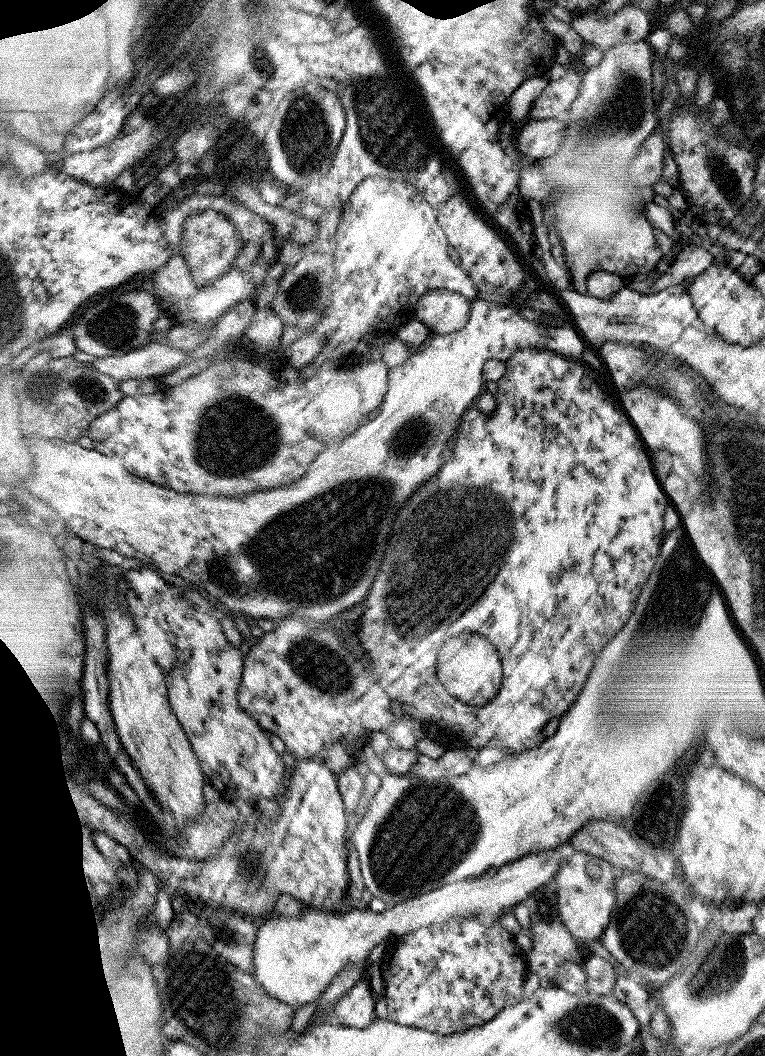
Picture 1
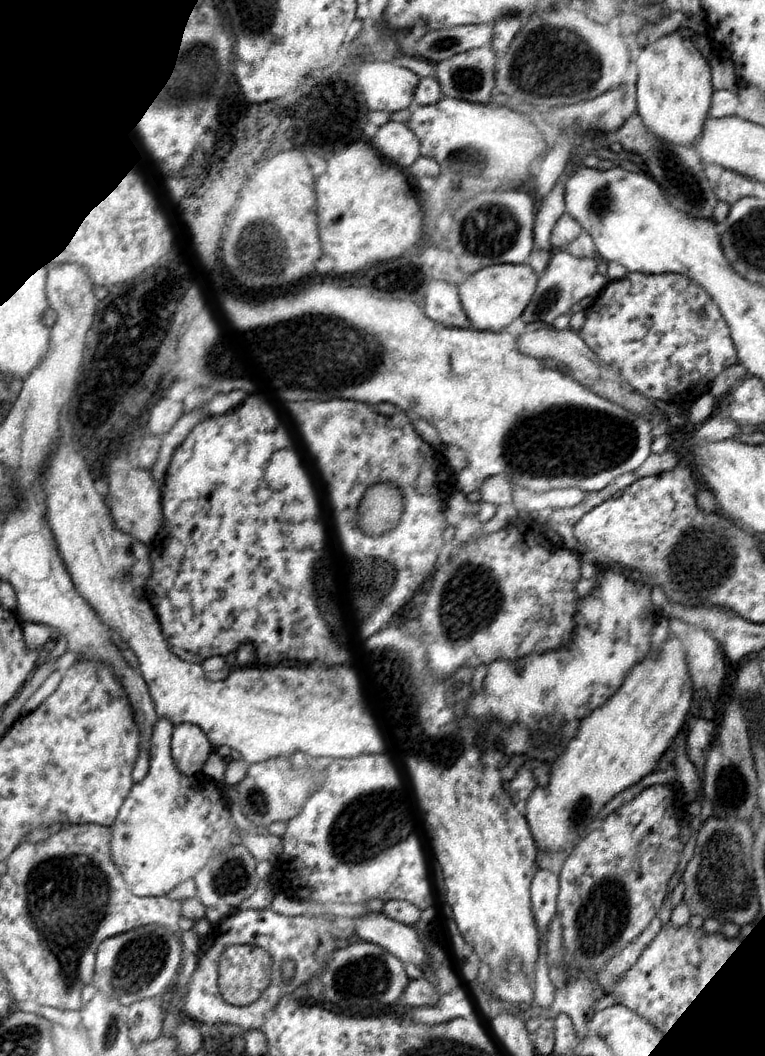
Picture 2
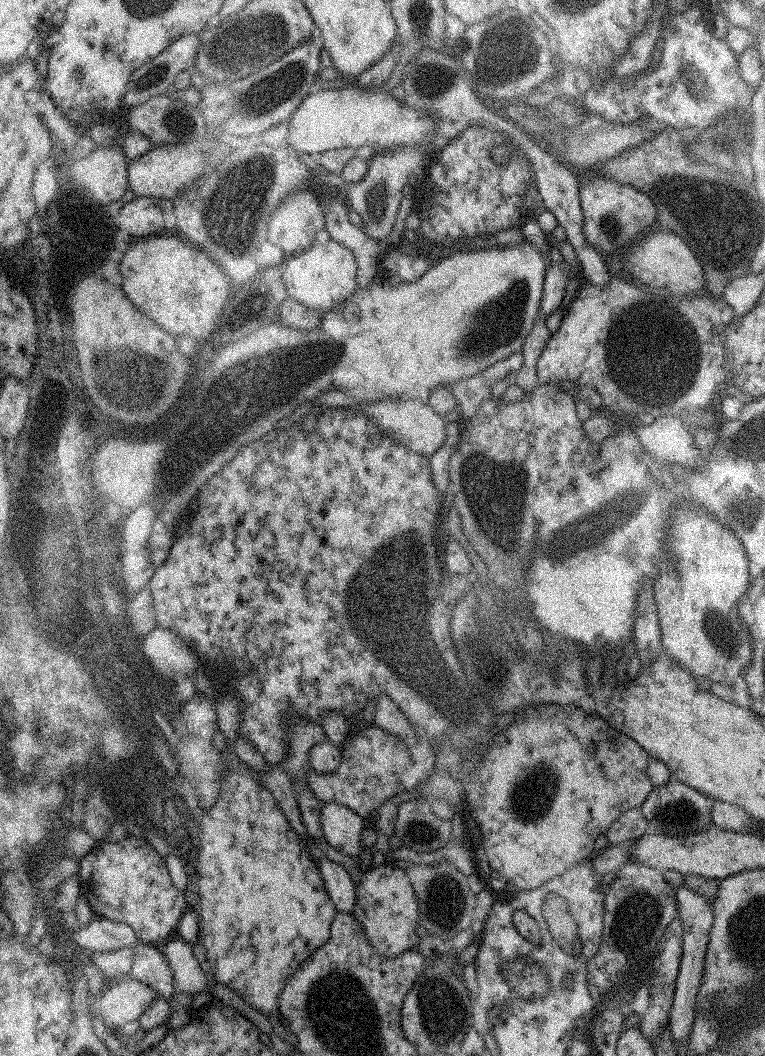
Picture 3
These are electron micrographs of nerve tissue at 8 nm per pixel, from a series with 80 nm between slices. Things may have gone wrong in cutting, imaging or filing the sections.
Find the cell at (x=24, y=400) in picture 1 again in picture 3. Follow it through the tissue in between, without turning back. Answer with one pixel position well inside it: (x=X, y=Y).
(x=674, y=809)

